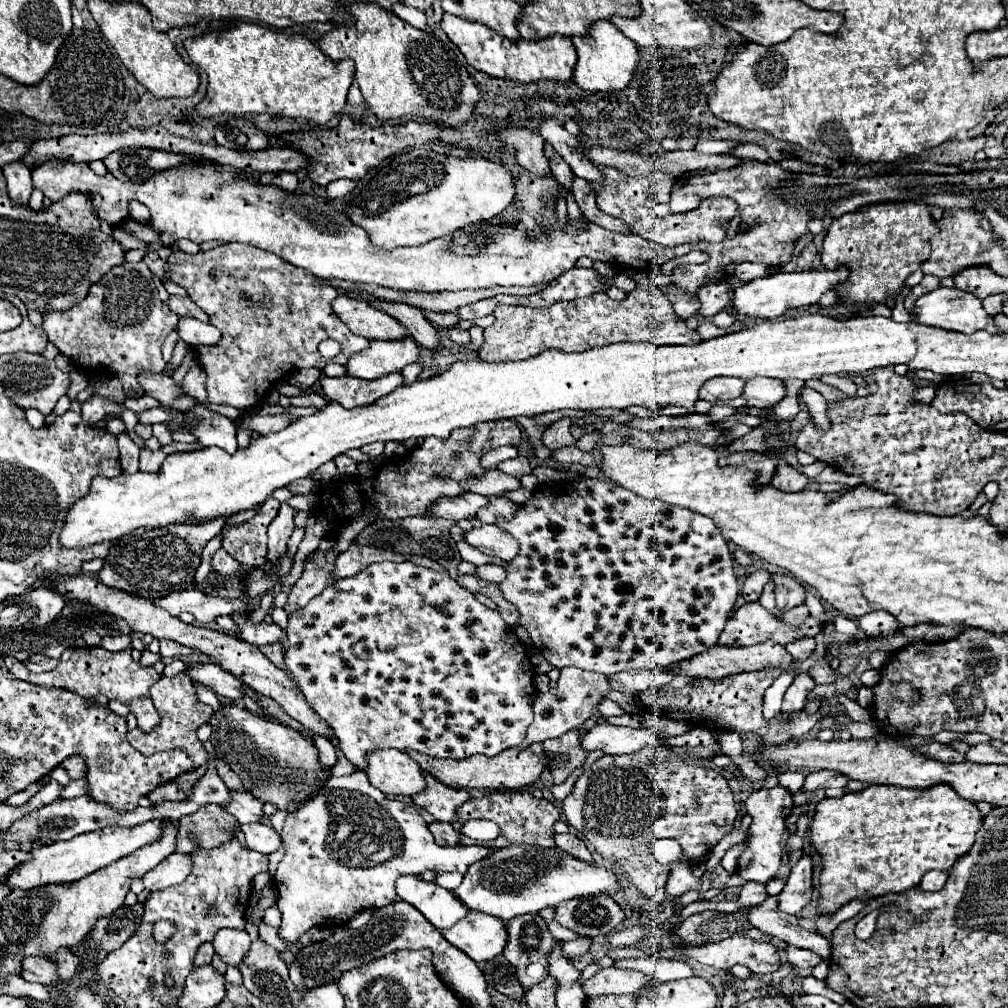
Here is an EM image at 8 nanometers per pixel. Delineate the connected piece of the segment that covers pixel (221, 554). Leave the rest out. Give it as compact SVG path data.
M218 549L212 557L212 567L220 573L220 575L236 575L240 573L240 563L232 559L232 555L228 555L224 549Z

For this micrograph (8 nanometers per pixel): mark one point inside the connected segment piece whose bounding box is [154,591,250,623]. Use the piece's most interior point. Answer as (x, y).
(205, 610)

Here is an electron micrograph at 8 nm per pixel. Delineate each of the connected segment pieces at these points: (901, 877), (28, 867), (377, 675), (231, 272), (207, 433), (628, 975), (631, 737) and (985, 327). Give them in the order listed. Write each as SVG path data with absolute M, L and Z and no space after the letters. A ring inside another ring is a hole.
M868 785L862 791L846 793L840 799L822 799L810 827L812 847L822 857L818 915L834 915L840 907L854 899L874 899L888 893L902 893L918 887L926 871L950 871L958 857L966 855L974 843L974 835L982 825L978 807L960 799L948 785L930 789L902 789L890 785Z
M154 819L154 821L146 821L142 825L136 825L136 827L104 827L90 835L78 835L78 839L54 841L50 845L32 849L30 863L24 863L24 867L14 869L6 877L6 883L10 883L12 891L14 889L34 889L34 887L42 887L48 883L72 883L76 879L82 879L82 877L118 861L120 857L134 853L136 849L140 849L148 843L154 843L160 837L160 833L162 833L162 821Z
M382 561L382 563L372 563L366 567L360 575L352 575L346 579L334 581L330 587L326 587L318 597L314 597L306 607L294 611L294 615L288 615L288 649L284 653L286 667L292 675L292 681L298 685L302 691L304 699L310 703L310 707L328 723L328 727L336 733L340 747L346 755L346 759L358 767L366 767L364 755L370 749L382 749L382 747L394 747L394 749L404 749L406 741L410 739L410 749L418 753L426 753L430 757L446 757L446 759L466 759L470 755L486 755L494 757L500 751L508 747L520 747L526 729L534 719L532 713L532 701L536 697L534 691L534 665L530 663L524 645L516 637L514 629L504 623L498 611L484 607L476 597L460 587L448 571L434 571L426 567L418 567L414 563L392 563L392 561Z
M226 243L210 251L200 251L188 255L184 251L174 251L168 257L168 279L188 291L188 297L208 315L210 323L222 331L222 343L214 347L196 347L196 357L202 369L208 375L208 403L232 405L240 411L250 411L256 407L268 389L288 371L300 367L318 367L324 369L328 363L346 365L354 353L364 351L370 341L354 335L340 317L330 309L330 301L338 297L338 291L330 285L324 285L322 279L302 271L274 253L262 251L258 247L248 247L242 243ZM324 339L334 339L340 343L340 353L334 359L326 359L318 353L318 345Z
M194 405L194 409L184 411L184 423L190 427L190 433L200 445L216 445L228 453L238 449L234 421L208 409L206 405Z
M602 969L590 977L582 989L588 997L594 995L638 995L640 989L650 981L642 971L634 969Z
M598 723L594 729L590 729L582 737L582 747L586 751L602 749L608 755L624 755L624 753L636 753L642 747L654 747L662 745L662 733L658 733L652 727L616 727L608 723Z
M938 287L938 289L922 295L916 301L910 315L912 315L912 321L916 321L916 323L946 329L946 331L958 331L958 333L966 333L966 335L970 335L974 331L988 331L988 333L998 331L994 325L994 319L986 317L986 311L984 311L980 299L976 299L974 295L970 295L966 291L960 291L956 287L952 287L952 289Z

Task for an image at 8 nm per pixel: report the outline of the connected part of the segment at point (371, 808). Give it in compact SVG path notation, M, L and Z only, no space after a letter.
M354 771L348 777L330 777L326 785L318 791L318 795L300 811L292 813L284 821L282 839L286 845L286 853L278 863L274 881L276 881L276 903L282 911L282 923L278 927L280 939L286 941L286 947L292 955L302 951L298 939L316 925L340 927L348 923L358 911L370 907L384 907L396 899L396 879L402 875L418 875L426 869L430 871L456 871L466 875L468 867L476 861L482 861L490 855L490 847L482 845L452 845L440 847L434 843L432 833L428 831L422 815L404 801L390 801L382 791L374 789L364 771Z

